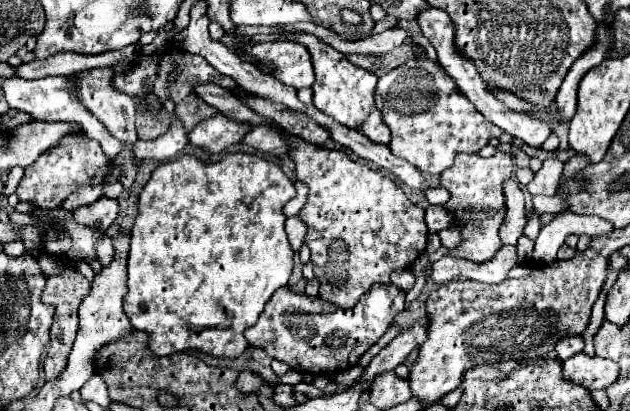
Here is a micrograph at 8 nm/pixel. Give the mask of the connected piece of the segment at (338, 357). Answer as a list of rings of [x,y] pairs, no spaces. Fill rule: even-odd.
[[[380,285],[372,287],[356,307],[342,311],[318,297],[298,295],[290,287],[280,287],[268,301],[256,325],[252,325],[244,335],[250,345],[264,349],[272,359],[284,361],[300,373],[338,373],[356,365],[362,353],[372,347],[382,333],[386,333],[394,317],[404,309],[404,301],[406,295],[394,285]]]

